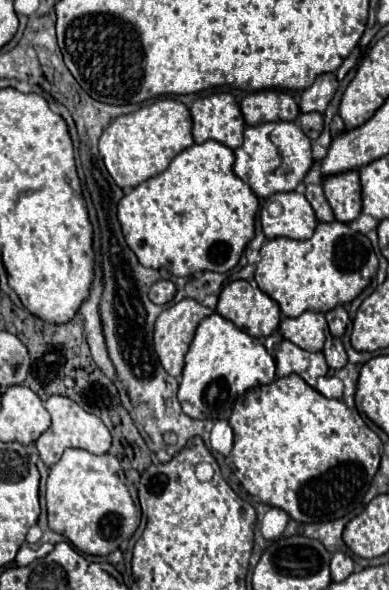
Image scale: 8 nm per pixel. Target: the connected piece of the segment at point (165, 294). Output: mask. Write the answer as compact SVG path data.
M159 280L149 290L149 300L153 304L167 304L173 300L173 296L175 296L175 284L169 280Z

